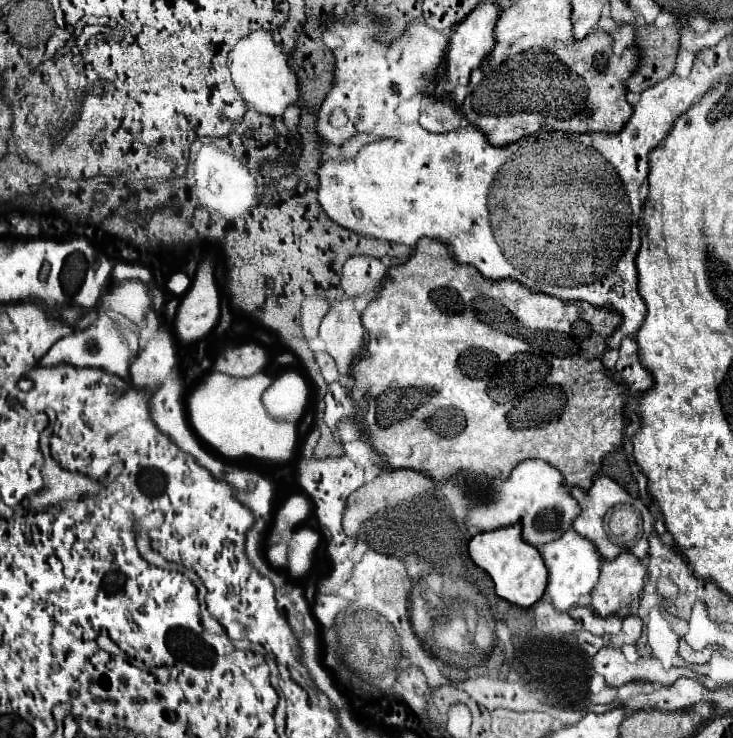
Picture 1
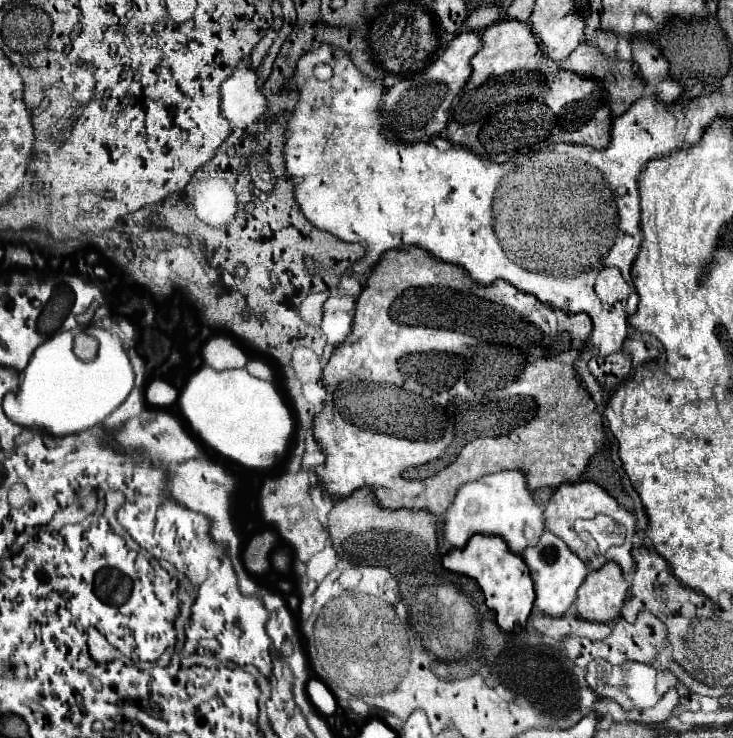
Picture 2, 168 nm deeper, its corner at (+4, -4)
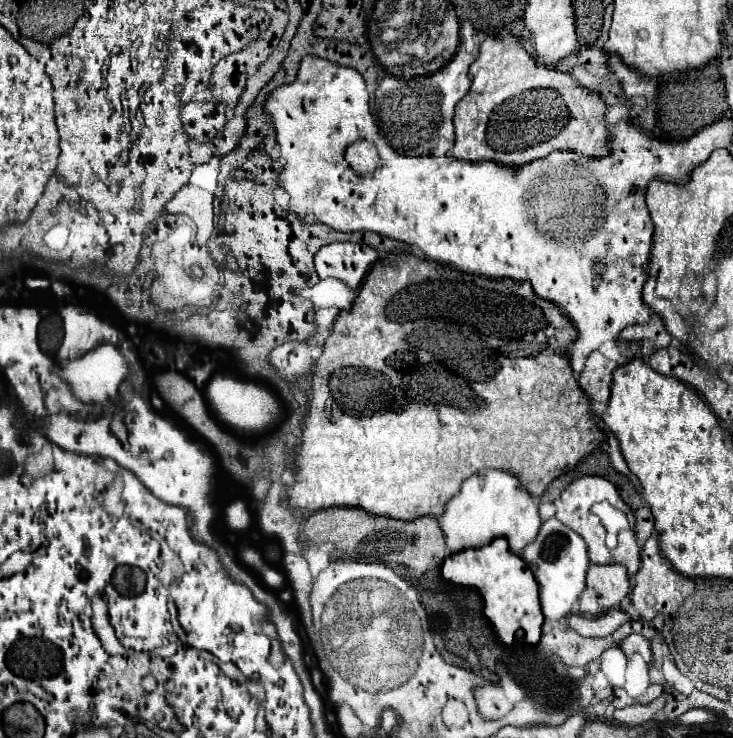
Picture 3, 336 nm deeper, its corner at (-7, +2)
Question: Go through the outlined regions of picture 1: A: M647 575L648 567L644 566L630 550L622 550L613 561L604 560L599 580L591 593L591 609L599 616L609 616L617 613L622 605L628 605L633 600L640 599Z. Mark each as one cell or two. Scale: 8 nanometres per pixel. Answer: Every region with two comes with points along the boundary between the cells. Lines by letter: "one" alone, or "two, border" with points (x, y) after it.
A: one

